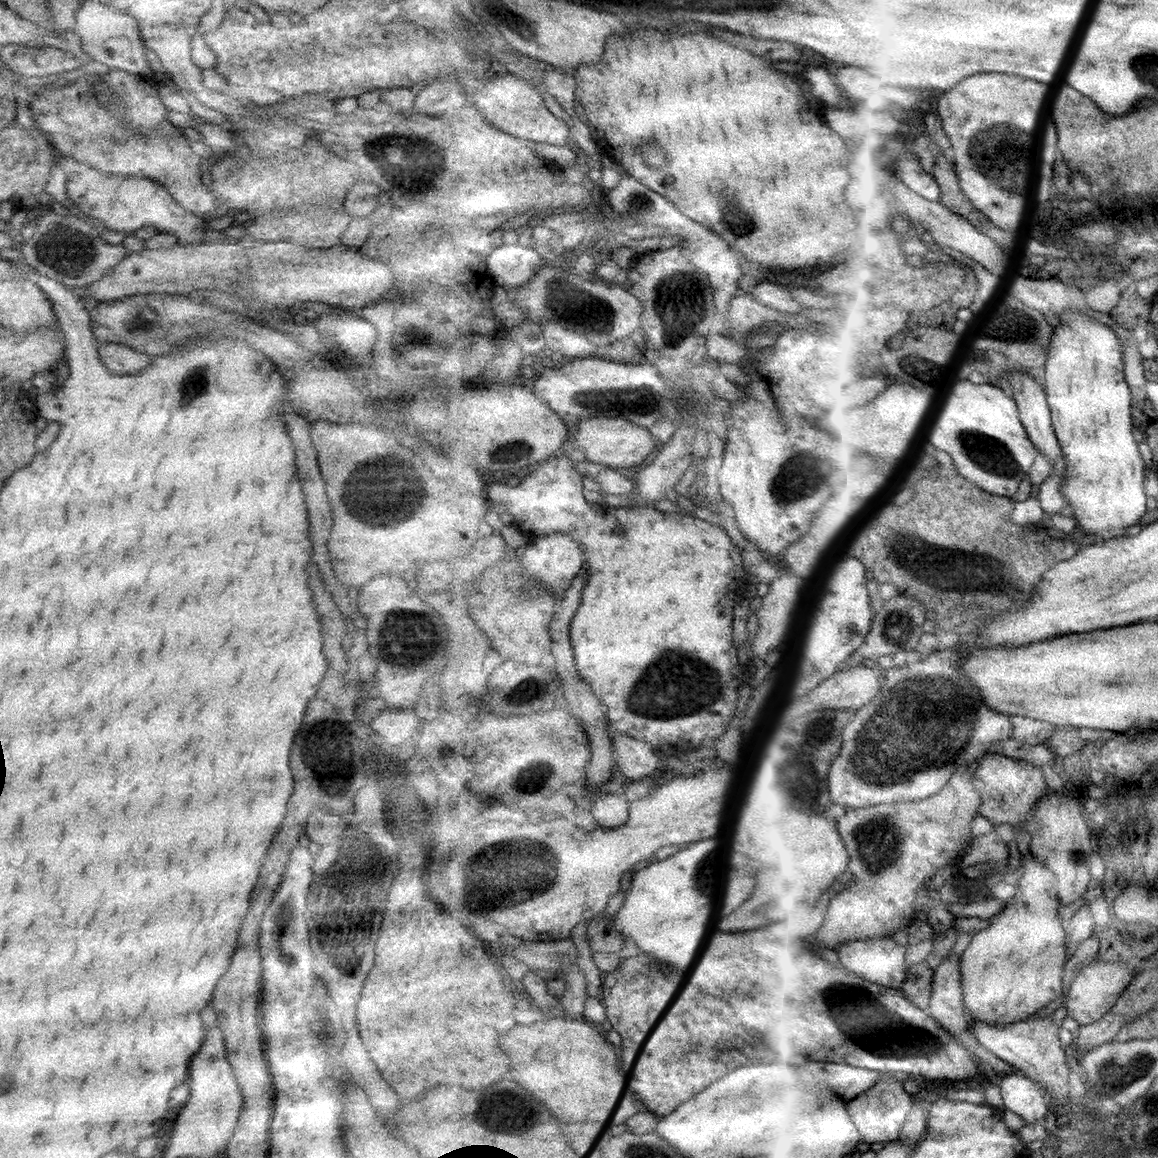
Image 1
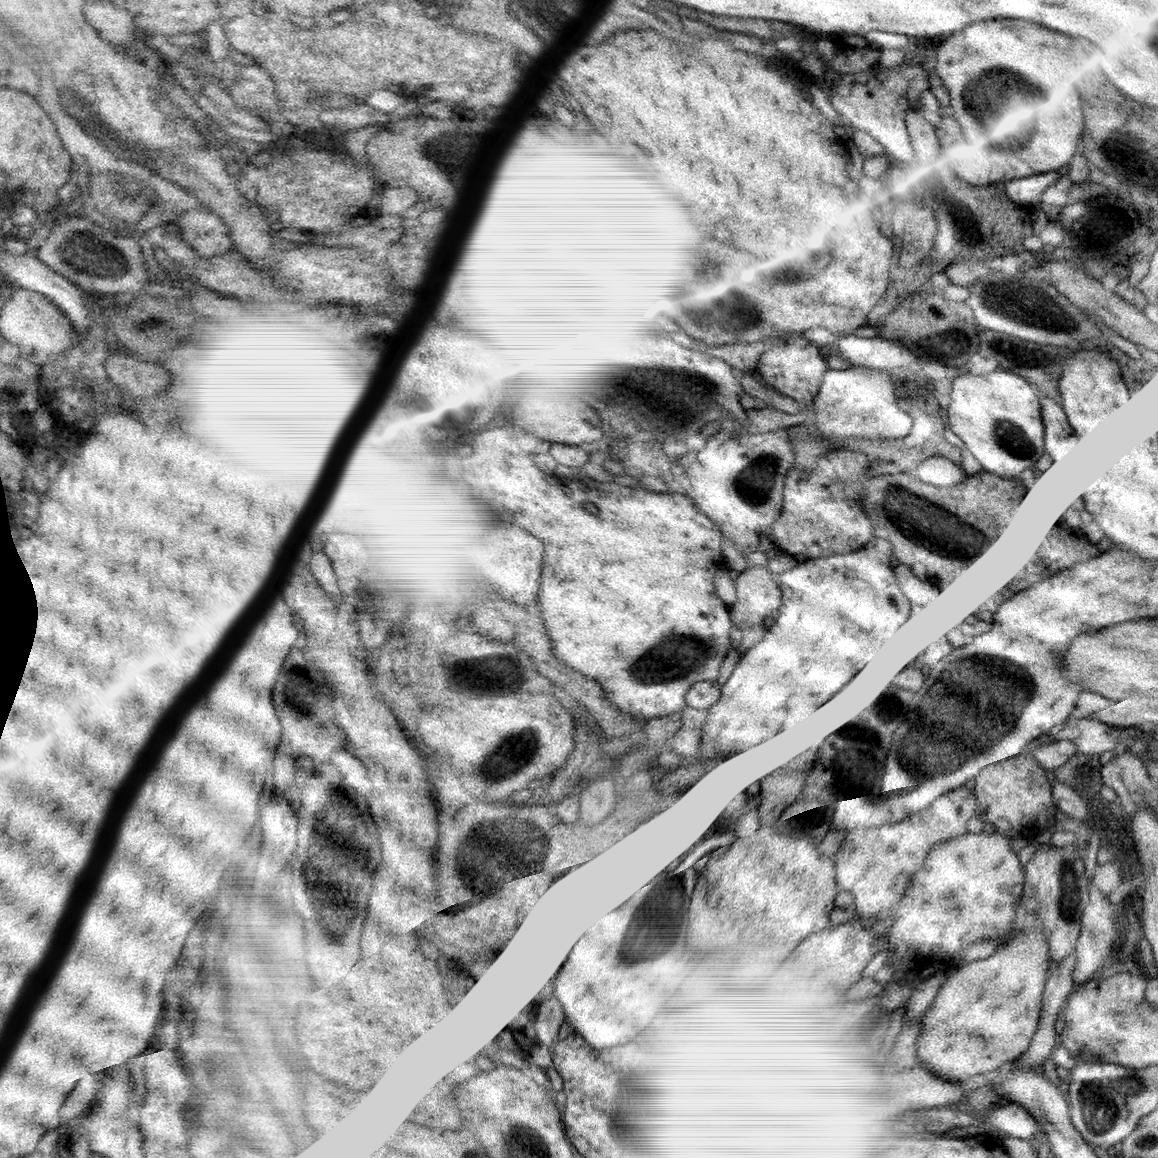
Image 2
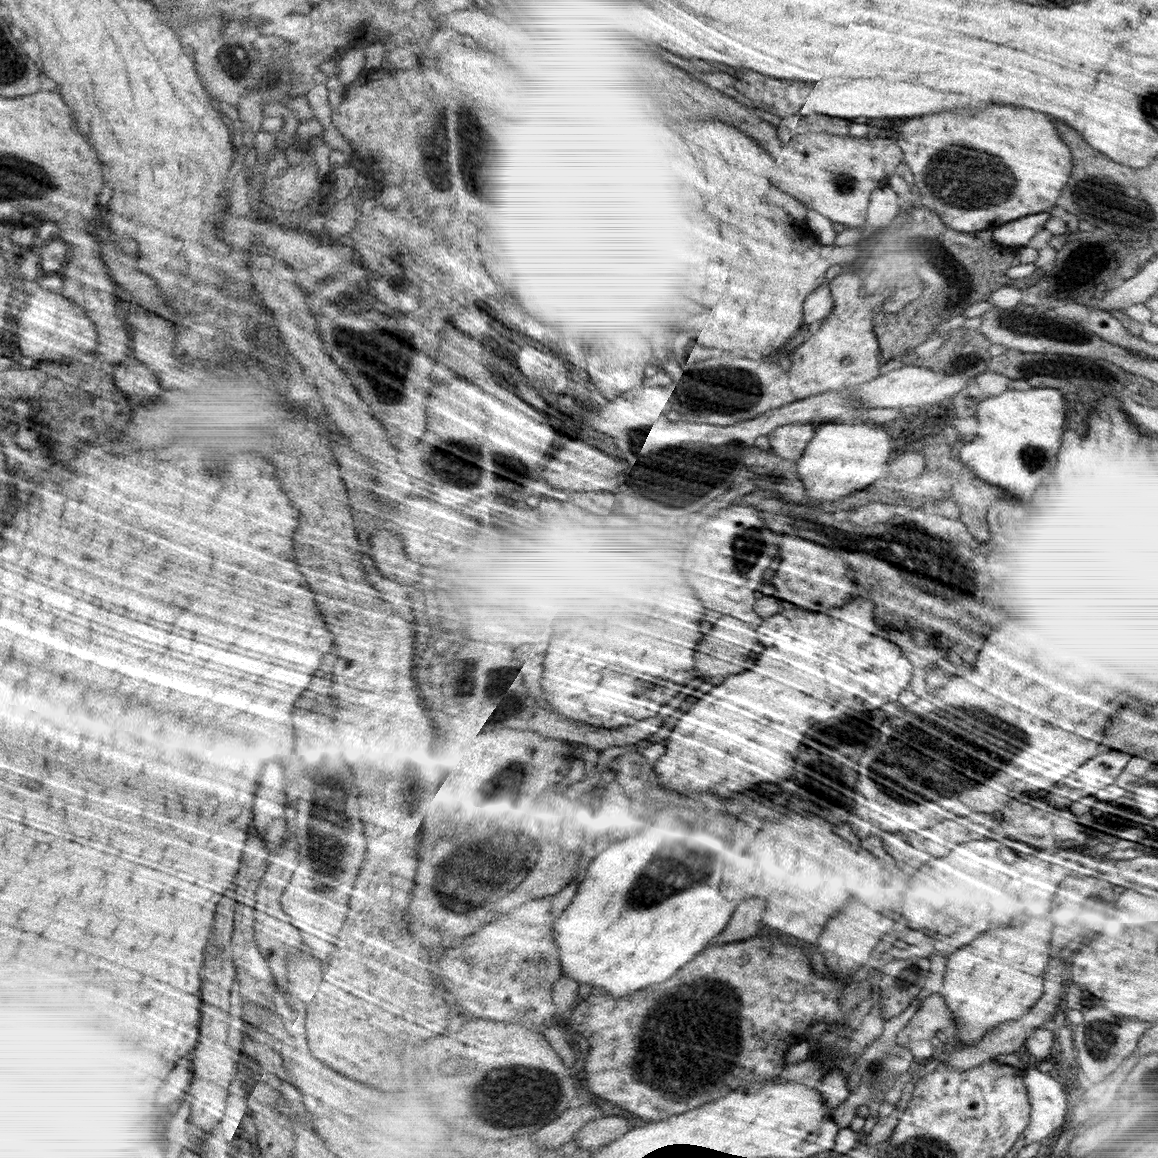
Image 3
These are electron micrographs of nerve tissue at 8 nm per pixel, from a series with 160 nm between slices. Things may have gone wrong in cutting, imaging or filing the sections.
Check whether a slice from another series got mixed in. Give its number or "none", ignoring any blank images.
none

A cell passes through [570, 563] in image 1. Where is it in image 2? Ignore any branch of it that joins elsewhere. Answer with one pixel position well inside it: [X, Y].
[506, 559]

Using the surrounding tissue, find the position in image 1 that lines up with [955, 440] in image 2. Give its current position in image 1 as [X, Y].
[938, 459]

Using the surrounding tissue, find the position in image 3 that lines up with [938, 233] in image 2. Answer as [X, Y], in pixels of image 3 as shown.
[926, 276]

